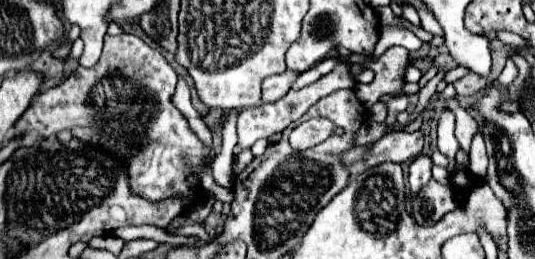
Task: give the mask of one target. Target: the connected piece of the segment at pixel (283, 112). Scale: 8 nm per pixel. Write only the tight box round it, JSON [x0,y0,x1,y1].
[234,65,354,155]

